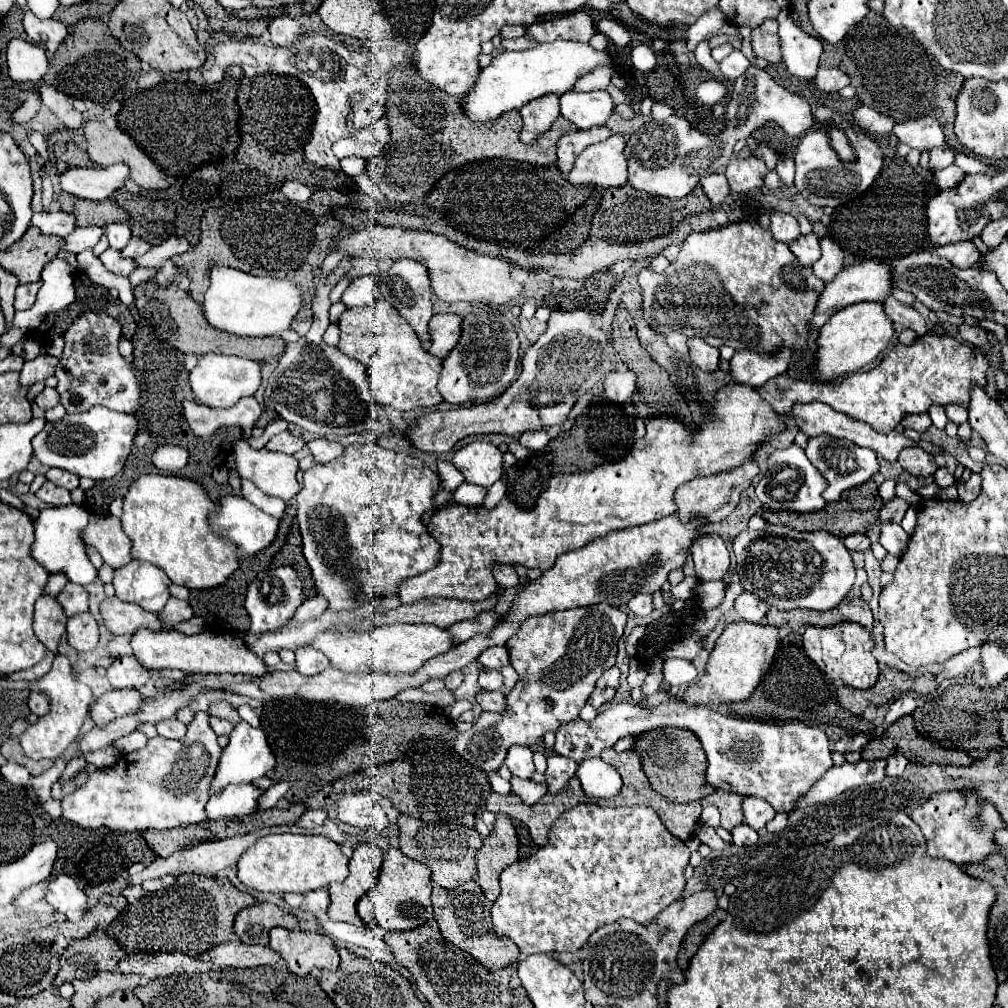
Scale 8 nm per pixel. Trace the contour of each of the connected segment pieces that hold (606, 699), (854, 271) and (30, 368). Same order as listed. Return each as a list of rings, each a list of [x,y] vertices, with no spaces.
[[[596,687],[596,689],[592,691],[588,703],[590,703],[594,709],[600,709],[602,705],[606,705],[606,703],[610,703],[610,701],[614,699],[614,693],[616,693],[616,691],[610,689],[610,687],[608,687],[608,689],[598,689],[598,687]]]
[[[864,261],[860,265],[850,265],[844,267],[822,291],[822,295],[816,301],[814,307],[814,319],[810,319],[810,329],[818,329],[822,327],[836,311],[844,309],[846,305],[852,303],[860,303],[860,301],[882,301],[888,293],[890,293],[890,279],[892,279],[892,271],[888,265],[876,263],[876,261]]]
[[[44,353],[32,361],[26,361],[22,371],[20,371],[20,383],[30,387],[36,381],[44,381],[46,377],[54,375],[56,365],[58,365],[58,359],[54,355],[48,355],[48,353]]]

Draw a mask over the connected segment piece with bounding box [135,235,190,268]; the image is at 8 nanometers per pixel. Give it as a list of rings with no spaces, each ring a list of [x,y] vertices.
[[[171,235],[164,239],[161,244],[153,246],[143,256],[135,259],[138,267],[160,266],[174,256],[185,253],[190,248],[189,242],[184,237]]]

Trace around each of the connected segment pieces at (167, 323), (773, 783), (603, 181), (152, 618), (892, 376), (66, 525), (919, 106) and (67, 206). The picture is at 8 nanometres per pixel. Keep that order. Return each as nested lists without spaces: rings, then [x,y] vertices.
[[[146,281],[134,287],[134,297],[136,297],[138,313],[150,321],[150,325],[156,329],[158,335],[168,339],[170,345],[174,345],[184,355],[188,353],[194,353],[194,355],[232,353],[238,357],[248,357],[248,359],[264,363],[266,359],[274,355],[280,357],[286,347],[286,343],[280,337],[240,337],[240,335],[230,335],[226,331],[218,331],[206,321],[202,313],[202,305],[194,301],[188,291],[178,289],[178,287],[158,287],[152,281]]]
[[[670,697],[658,707],[640,707],[640,703],[616,703],[600,711],[594,721],[582,721],[580,717],[568,721],[556,731],[554,749],[562,757],[584,761],[588,757],[598,757],[602,749],[612,747],[622,737],[640,735],[642,731],[666,725],[690,729],[700,739],[700,745],[708,757],[708,785],[738,795],[762,797],[772,803],[778,813],[790,813],[794,809],[794,799],[806,793],[816,783],[816,779],[820,779],[834,765],[828,737],[820,729],[808,727],[800,721],[770,725],[760,721],[734,719],[712,711],[710,707],[688,705],[682,697]]]
[[[610,135],[602,143],[594,143],[586,147],[576,163],[574,169],[566,175],[572,185],[626,185],[628,171],[626,171],[626,155],[624,155],[626,139],[622,135]]]
[[[106,597],[102,603],[100,603],[100,615],[104,619],[104,625],[110,633],[114,635],[132,635],[138,627],[166,627],[160,619],[158,619],[158,613],[148,613],[148,611],[142,611],[142,607],[134,605],[134,603],[122,603],[118,597]]]
[[[922,335],[912,345],[894,345],[886,349],[884,359],[870,371],[858,371],[844,377],[840,385],[822,385],[792,379],[788,373],[770,379],[757,391],[778,414],[790,417],[796,403],[822,401],[848,417],[868,423],[878,433],[890,433],[912,413],[926,413],[932,405],[970,405],[972,387],[986,387],[986,371],[990,369],[986,355],[978,347],[958,343],[952,337]]]
[[[66,505],[66,507],[46,507],[40,511],[38,519],[34,521],[34,543],[30,547],[30,557],[40,563],[50,575],[64,573],[68,581],[78,585],[88,585],[96,579],[96,569],[86,555],[84,543],[84,529],[88,525],[88,511],[80,505]]]
[[[870,11],[866,19],[854,25],[840,43],[826,43],[820,67],[836,67],[846,71],[862,105],[886,113],[896,121],[912,119],[918,115],[936,115],[944,129],[946,145],[960,147],[958,139],[954,139],[952,125],[954,97],[958,95],[964,77],[942,69],[938,61],[926,53],[926,49],[920,47],[920,43],[914,41],[908,33],[888,27],[882,13]]]
[[[64,191],[54,193],[54,199],[60,203],[60,209],[74,213],[78,227],[88,227],[88,225],[106,227],[108,223],[116,223],[116,221],[126,223],[130,219],[128,211],[112,201],[88,201]]]

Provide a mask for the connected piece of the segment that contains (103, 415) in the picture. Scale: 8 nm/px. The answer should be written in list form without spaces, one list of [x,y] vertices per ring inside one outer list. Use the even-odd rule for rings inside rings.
[[[92,407],[90,411],[78,415],[64,415],[60,421],[46,421],[44,429],[32,439],[32,445],[34,445],[34,455],[44,465],[76,473],[78,477],[90,477],[94,481],[100,481],[100,479],[112,479],[124,467],[124,461],[132,451],[134,431],[136,431],[134,415],[118,413],[108,407]]]

